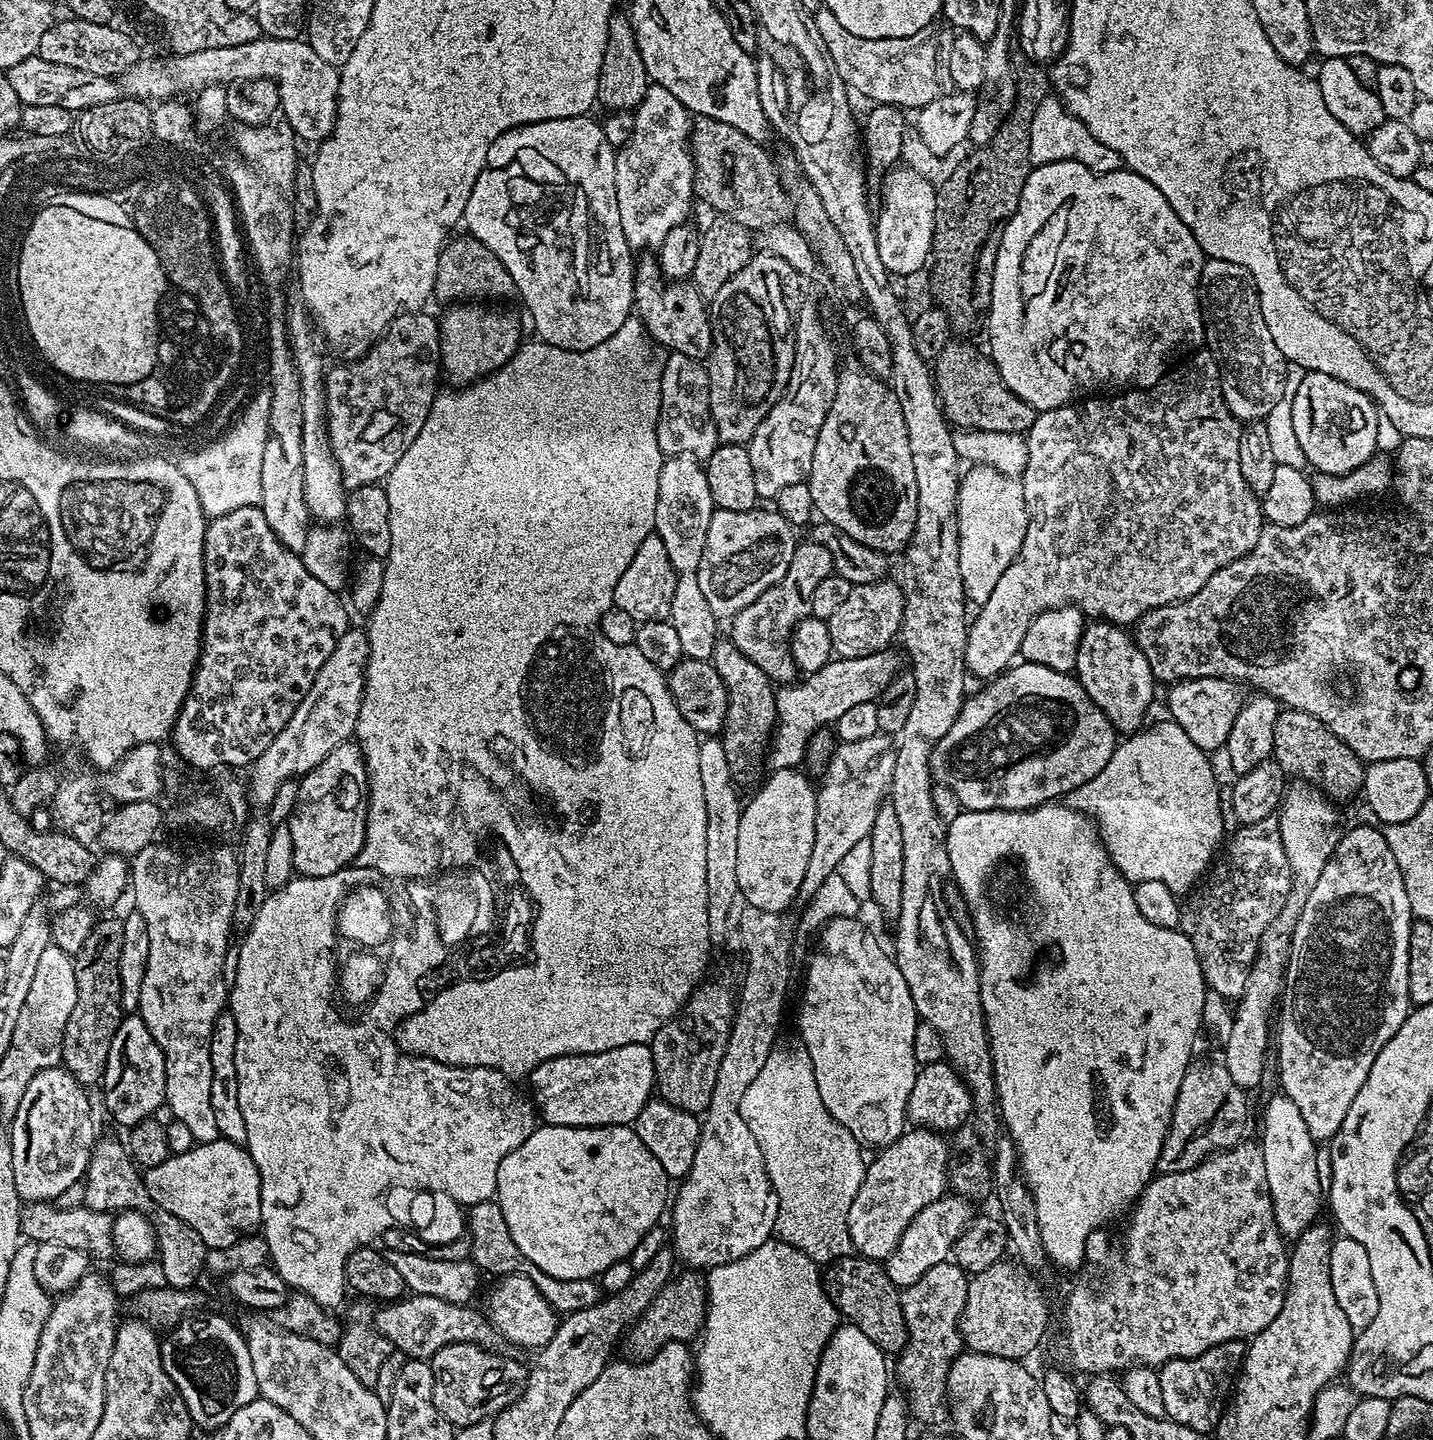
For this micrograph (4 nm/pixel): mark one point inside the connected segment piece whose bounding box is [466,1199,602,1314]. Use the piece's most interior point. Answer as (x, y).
(493, 1251)

